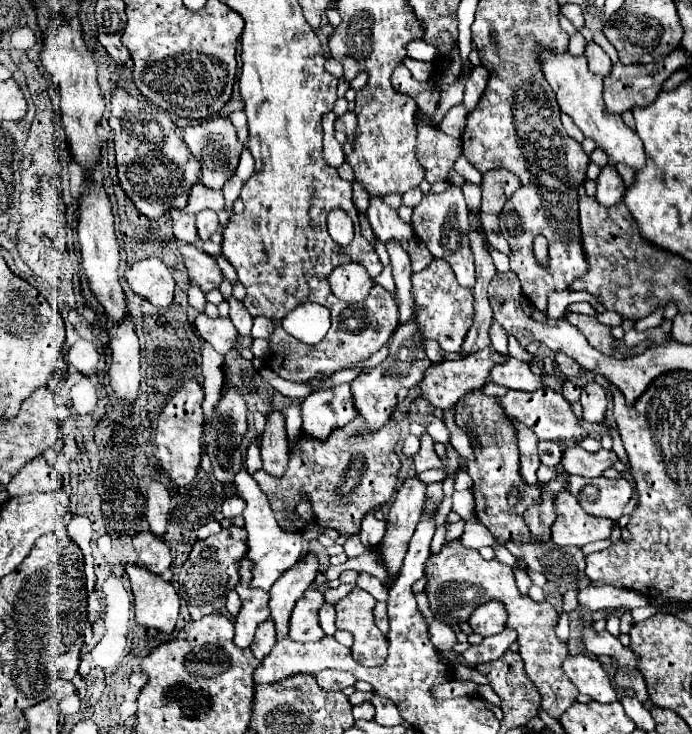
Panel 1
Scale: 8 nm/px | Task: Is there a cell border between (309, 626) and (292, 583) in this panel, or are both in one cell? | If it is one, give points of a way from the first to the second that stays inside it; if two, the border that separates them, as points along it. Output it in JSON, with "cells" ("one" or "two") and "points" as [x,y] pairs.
{"cells":"two","points":[[288,636],[288,622],[290,621],[295,603],[308,588],[314,587]]}

